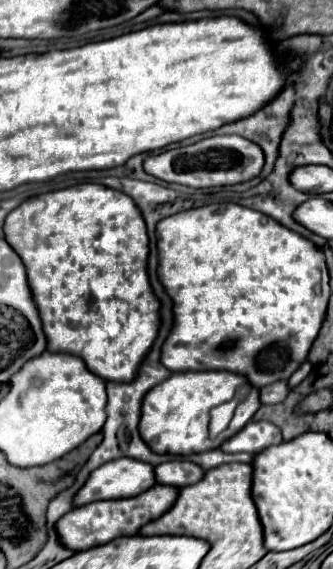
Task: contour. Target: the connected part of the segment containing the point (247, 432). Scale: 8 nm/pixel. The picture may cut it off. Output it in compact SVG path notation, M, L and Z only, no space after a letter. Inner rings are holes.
M249 421L237 435L233 435L229 441L221 445L221 451L225 453L251 453L257 455L261 449L267 449L271 445L279 445L281 431L269 421Z

